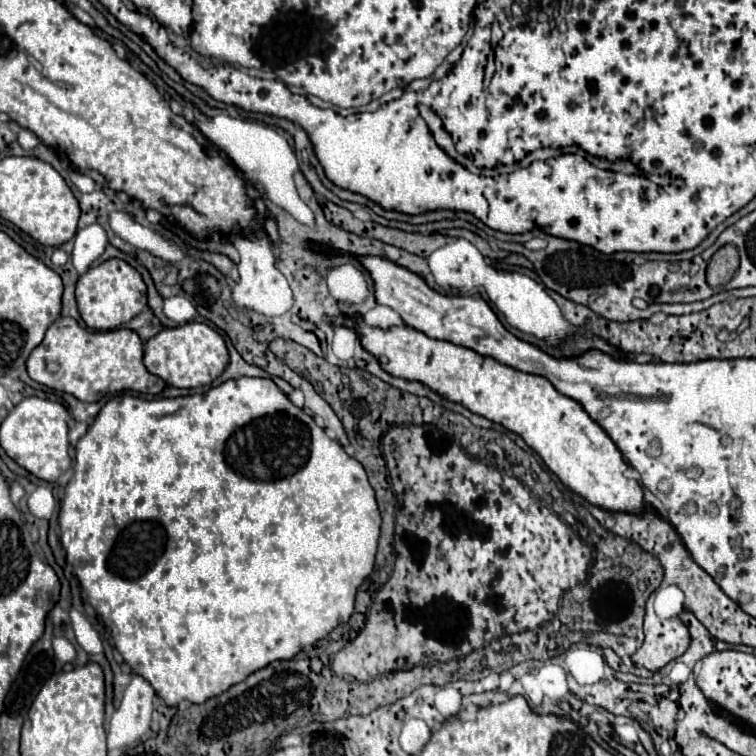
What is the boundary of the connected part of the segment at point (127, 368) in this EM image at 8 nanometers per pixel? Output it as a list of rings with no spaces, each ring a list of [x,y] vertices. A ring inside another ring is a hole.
[[[58,317],[46,331],[46,337],[44,341],[30,353],[28,357],[28,375],[50,387],[50,389],[56,389],[56,391],[66,391],[70,395],[74,395],[76,399],[80,401],[86,401],[86,403],[94,403],[94,401],[100,401],[104,399],[106,395],[112,395],[112,393],[120,393],[120,391],[138,391],[138,393],[148,393],[148,395],[158,395],[162,393],[162,389],[166,387],[166,383],[152,375],[144,361],[144,343],[142,339],[138,337],[136,331],[132,329],[112,329],[112,331],[90,331],[90,329],[84,329],[76,319],[72,317]],[[50,363],[58,363],[58,367],[50,367]]]

